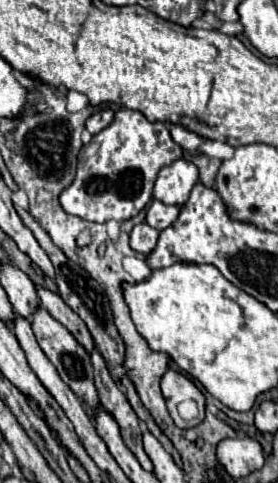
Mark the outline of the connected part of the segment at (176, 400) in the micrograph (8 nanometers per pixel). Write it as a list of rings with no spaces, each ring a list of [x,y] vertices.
[[[168,368],[166,374],[162,376],[160,388],[162,388],[162,396],[166,400],[168,412],[170,412],[172,420],[174,420],[174,424],[178,428],[192,428],[192,426],[200,424],[200,420],[204,418],[204,414],[198,414],[192,420],[184,420],[180,416],[180,412],[178,412],[178,404],[186,402],[186,400],[194,400],[196,406],[198,406],[198,410],[200,412],[204,410],[204,396],[202,396],[202,392],[196,388],[196,384],[188,376],[184,376],[184,374]]]

